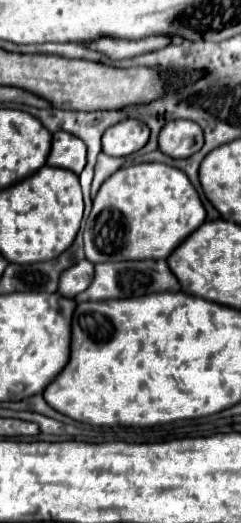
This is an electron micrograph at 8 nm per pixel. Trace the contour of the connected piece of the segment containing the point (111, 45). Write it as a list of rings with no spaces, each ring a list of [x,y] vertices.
[[[101,37],[93,43],[89,43],[89,47],[95,51],[101,51],[103,55],[107,55],[111,59],[127,59],[127,57],[143,55],[147,51],[161,49],[161,47],[169,45],[169,41],[171,41],[169,37],[147,37],[147,39],[139,39],[139,41],[121,41],[121,39]]]

